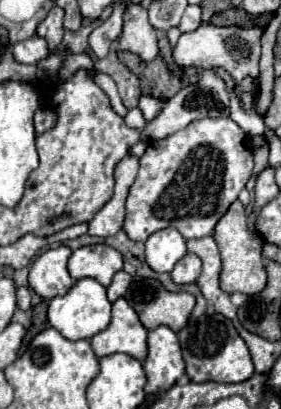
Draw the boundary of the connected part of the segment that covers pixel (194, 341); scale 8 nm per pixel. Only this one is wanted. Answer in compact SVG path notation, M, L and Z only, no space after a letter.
M221 314L203 316L199 322L191 324L181 336L181 350L185 360L185 374L193 382L243 382L253 374L253 362L247 344L237 334L231 320Z

